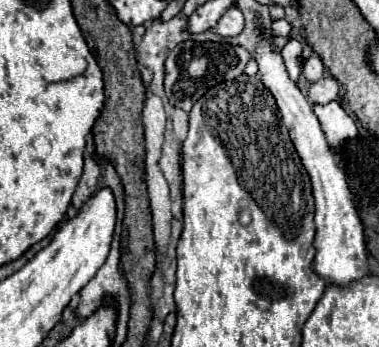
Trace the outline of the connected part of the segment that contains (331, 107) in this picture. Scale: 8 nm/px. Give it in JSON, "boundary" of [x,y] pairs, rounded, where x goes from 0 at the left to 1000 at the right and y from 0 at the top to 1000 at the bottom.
{"boundary":[[[894,297],[826,303],[826,326],[836,331],[873,424],[894,424],[905,406],[942,395],[942,360],[931,337],[921,337]]]}

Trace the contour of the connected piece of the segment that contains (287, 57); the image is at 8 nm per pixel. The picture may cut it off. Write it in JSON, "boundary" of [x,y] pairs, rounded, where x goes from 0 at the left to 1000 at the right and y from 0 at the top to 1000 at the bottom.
{"boundary":[[[763,112],[763,124],[741,141],[741,164],[747,164],[747,182],[757,193],[757,210],[763,210],[768,233],[784,233],[789,216],[794,216],[794,187],[799,187],[794,141],[799,135],[784,112]]]}

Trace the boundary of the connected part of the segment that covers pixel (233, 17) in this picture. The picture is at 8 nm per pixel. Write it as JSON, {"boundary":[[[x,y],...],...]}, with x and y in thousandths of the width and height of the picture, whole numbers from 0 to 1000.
{"boundary":[[[609,20],[583,55],[578,55],[578,66],[573,66],[573,78],[562,84],[573,101],[583,101],[583,107],[620,107],[620,101],[631,101],[636,89],[641,89],[641,66],[646,66],[646,55],[641,55],[641,37],[625,26],[625,20]]]}

